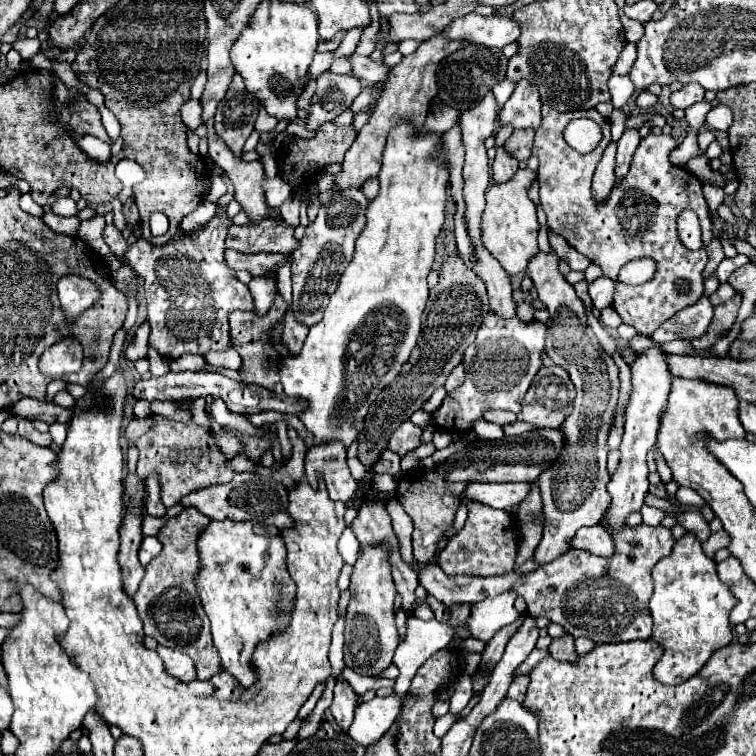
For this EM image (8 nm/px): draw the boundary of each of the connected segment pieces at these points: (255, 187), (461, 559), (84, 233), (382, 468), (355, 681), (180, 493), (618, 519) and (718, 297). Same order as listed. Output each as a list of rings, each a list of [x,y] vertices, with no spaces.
[[[213,119],[205,123],[207,127],[207,143],[209,143],[209,157],[229,175],[235,201],[241,205],[241,211],[247,213],[249,223],[261,223],[269,217],[269,205],[265,203],[265,189],[261,181],[265,179],[265,169],[261,161],[245,161],[243,157],[235,155],[215,133]]]
[[[467,501],[467,521],[461,531],[457,531],[445,549],[439,553],[439,567],[447,575],[477,575],[477,577],[493,577],[507,575],[515,565],[517,543],[519,543],[519,527],[512,515],[487,507],[479,501]]]
[[[101,214],[95,215],[95,217],[89,219],[89,221],[81,221],[81,225],[79,225],[79,237],[81,237],[85,243],[89,243],[101,257],[105,257],[110,253],[109,246],[103,239],[105,225],[104,216]]]
[[[385,451],[383,453],[383,461],[379,465],[375,465],[375,473],[389,473],[391,477],[399,475],[401,473],[401,465],[399,465],[399,459],[393,455],[393,451]]]
[[[347,666],[342,670],[342,678],[349,682],[358,695],[370,691],[375,692],[384,687],[393,688],[396,682],[396,679],[365,677],[355,673],[353,669]]]
[[[155,415],[155,419],[157,419],[155,427],[137,441],[137,449],[139,449],[137,475],[145,479],[151,471],[159,473],[161,499],[167,509],[197,489],[217,485],[217,483],[229,483],[233,479],[235,471],[225,467],[227,459],[217,449],[215,435],[209,429],[203,429],[195,423],[167,421],[165,417],[159,415]]]
[[[647,349],[643,355],[631,365],[631,401],[625,411],[625,433],[623,441],[619,447],[619,467],[611,475],[611,481],[607,483],[607,491],[611,493],[611,505],[607,509],[607,519],[611,527],[621,527],[625,523],[625,517],[633,511],[639,511],[641,505],[645,503],[645,495],[649,491],[649,481],[647,481],[647,451],[655,445],[657,439],[657,429],[659,429],[659,413],[667,405],[669,389],[671,389],[671,377],[669,377],[669,367],[665,365],[665,353],[661,349]]]
[[[723,283],[723,285],[713,293],[713,295],[709,295],[709,301],[711,301],[711,305],[713,305],[713,307],[717,307],[717,305],[721,305],[721,303],[729,301],[735,293],[737,293],[737,291],[735,291],[729,283]]]

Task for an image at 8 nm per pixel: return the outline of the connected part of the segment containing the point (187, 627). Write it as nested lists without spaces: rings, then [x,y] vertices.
[[[185,507],[177,517],[167,519],[157,533],[157,539],[163,543],[163,551],[145,567],[145,577],[133,595],[139,617],[145,625],[145,635],[155,637],[157,643],[165,647],[181,649],[193,657],[197,665],[197,679],[209,679],[223,669],[217,649],[213,647],[209,617],[205,615],[195,589],[195,577],[201,567],[197,539],[209,521],[211,519],[195,507]]]

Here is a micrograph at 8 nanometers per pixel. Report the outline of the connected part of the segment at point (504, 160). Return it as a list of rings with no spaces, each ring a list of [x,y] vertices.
[[[497,147],[497,157],[495,157],[493,167],[491,167],[493,169],[493,181],[495,183],[507,183],[515,175],[515,171],[519,169],[519,163],[513,161],[513,157],[505,157],[501,153],[501,149],[503,147]]]

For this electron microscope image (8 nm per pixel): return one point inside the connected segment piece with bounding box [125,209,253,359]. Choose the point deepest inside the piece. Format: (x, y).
(189, 290)

